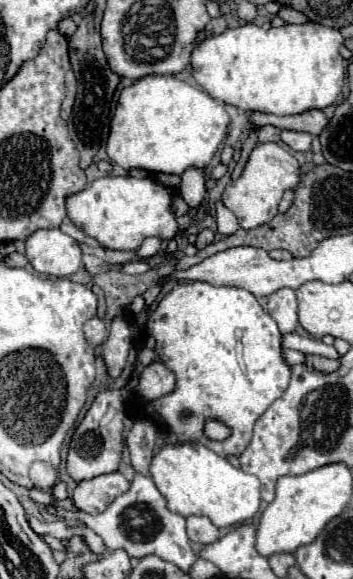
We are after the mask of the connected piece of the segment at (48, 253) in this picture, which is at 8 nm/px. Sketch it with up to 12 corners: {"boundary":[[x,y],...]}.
{"boundary":[[61,229],[27,239],[37,273],[69,277],[81,269],[79,243]]}

